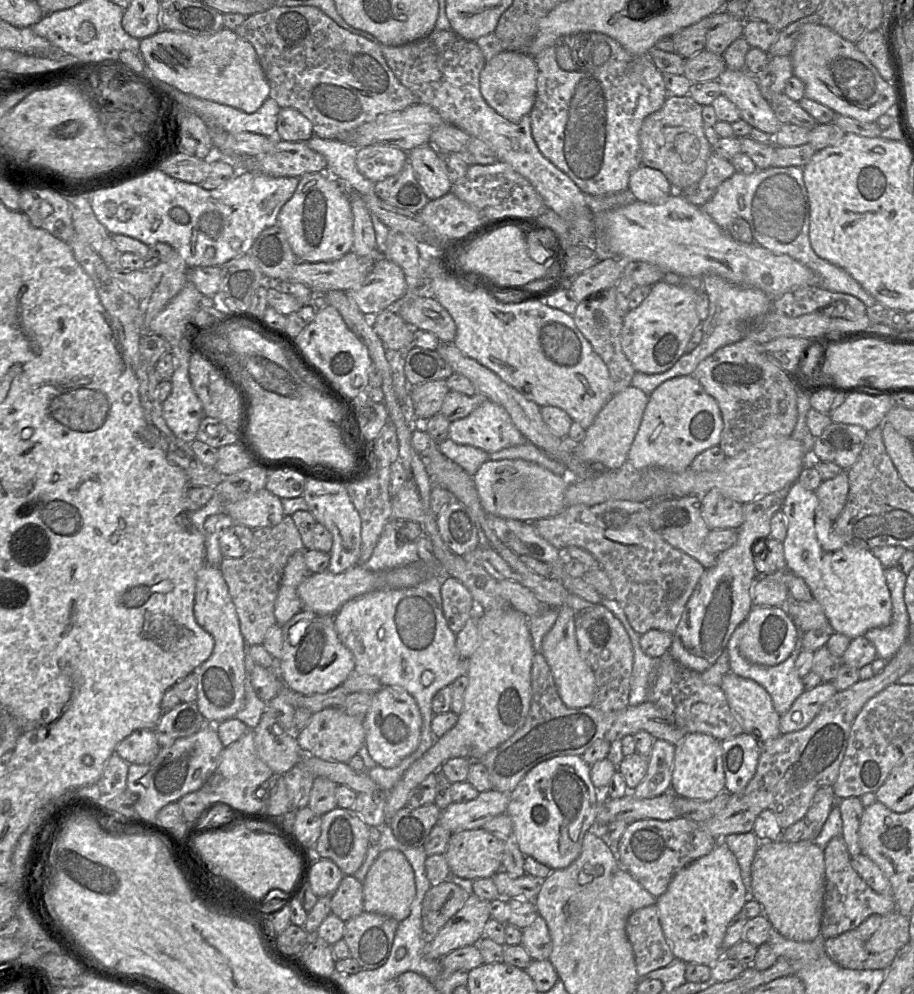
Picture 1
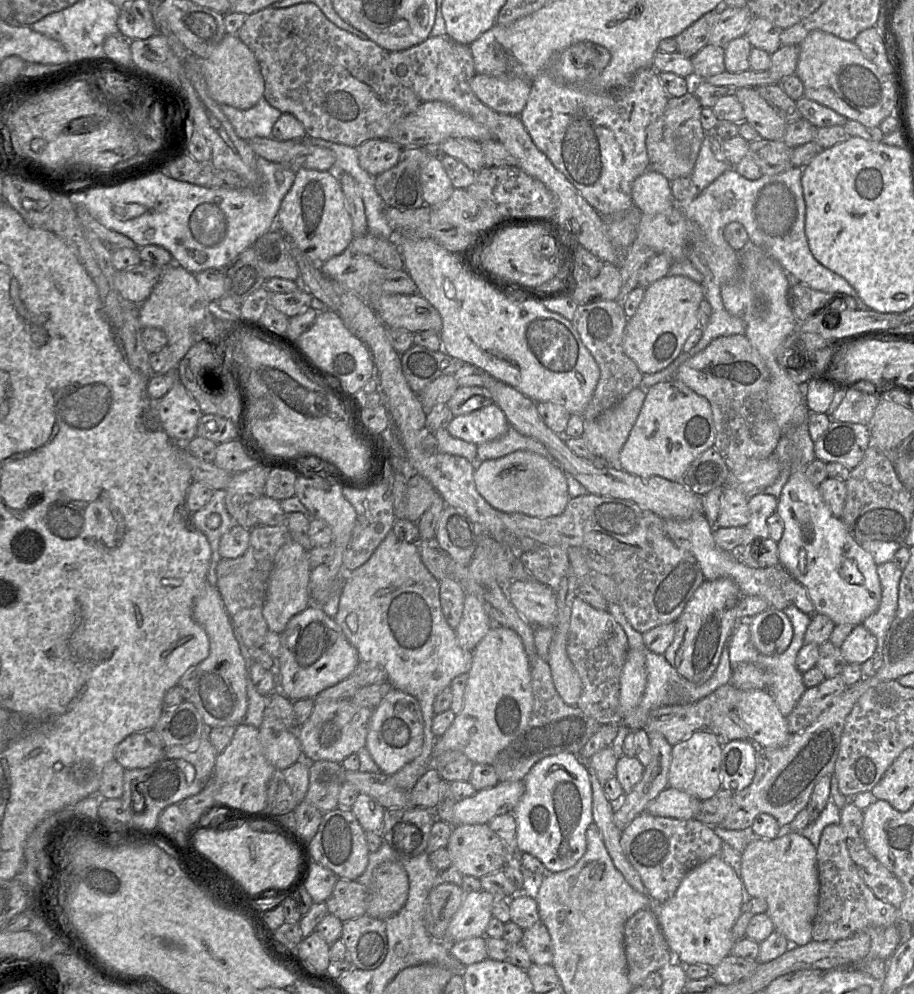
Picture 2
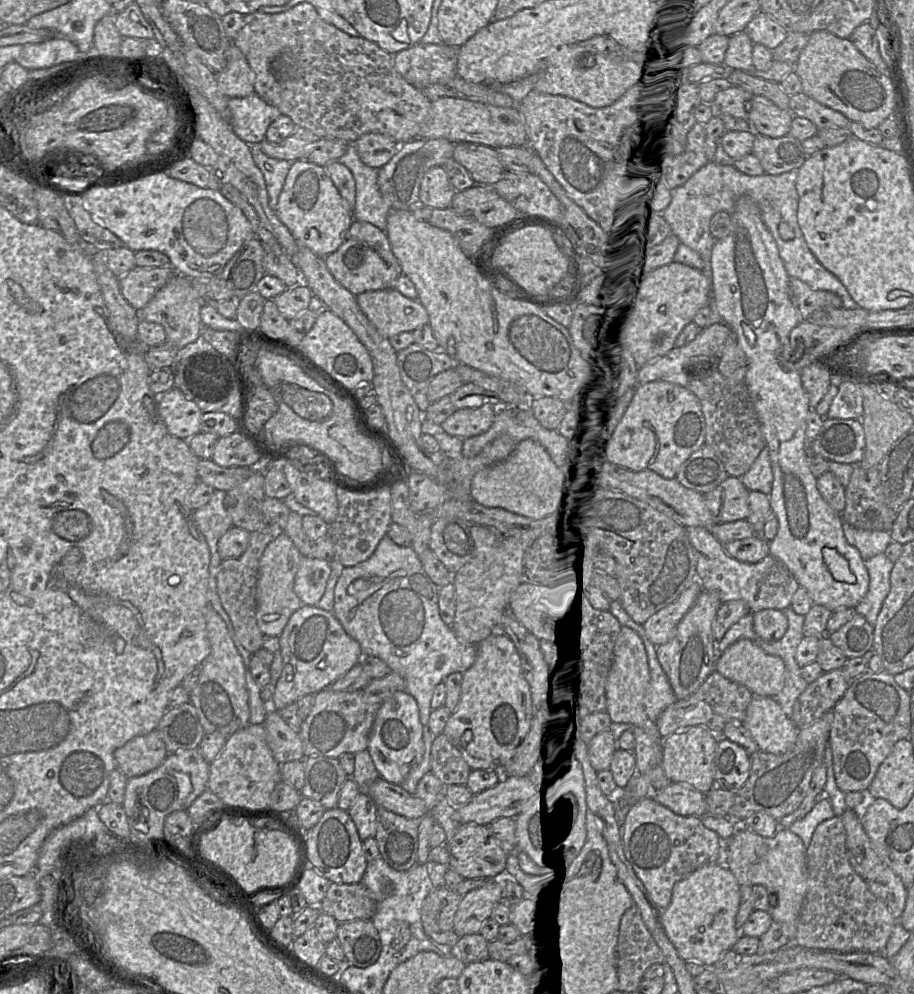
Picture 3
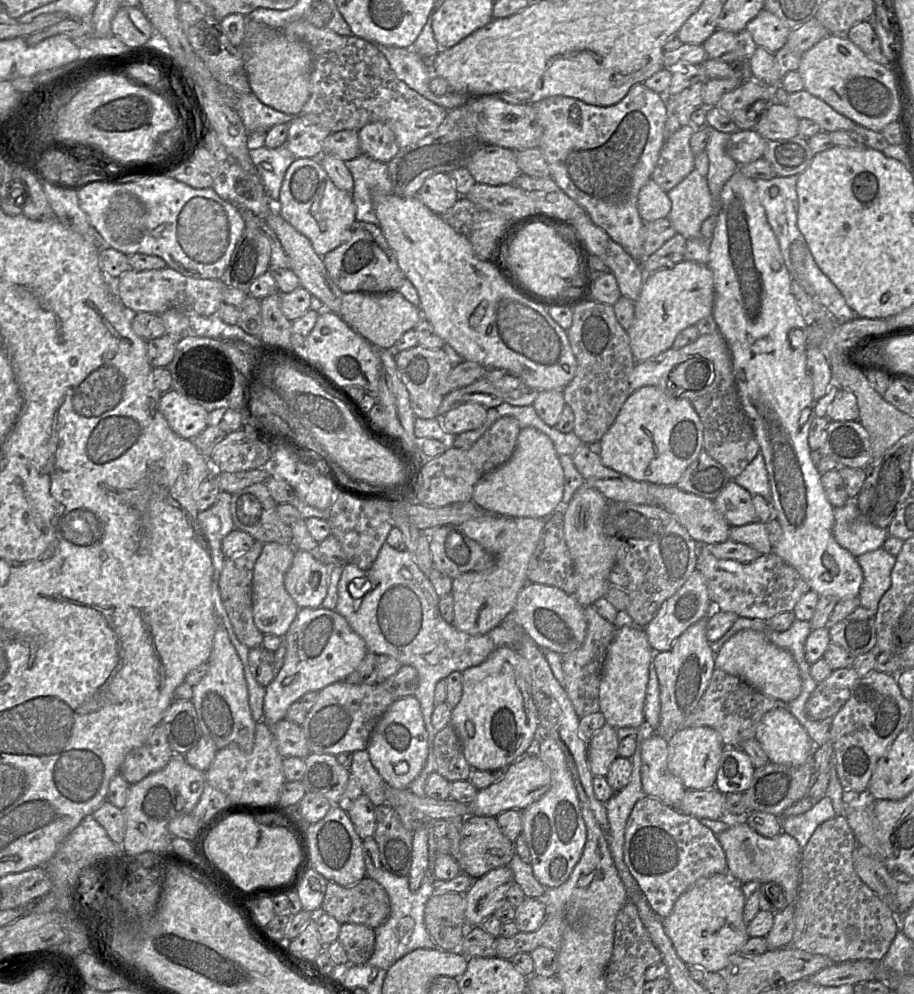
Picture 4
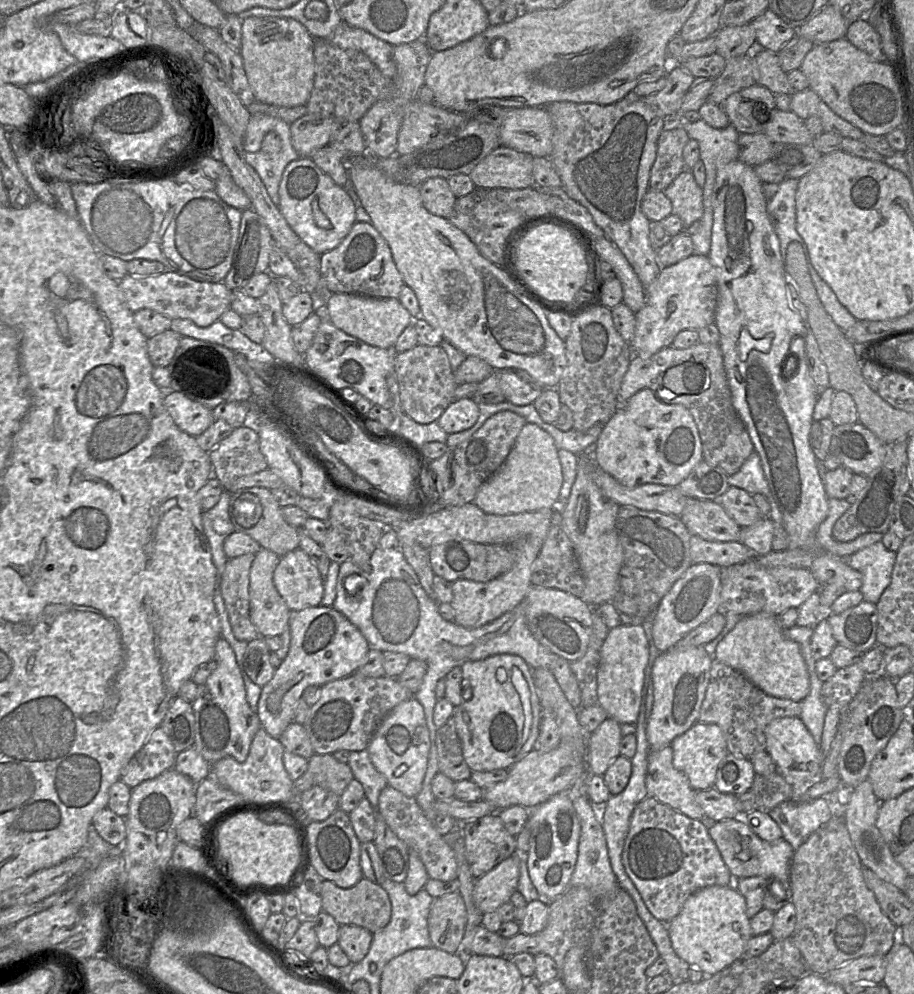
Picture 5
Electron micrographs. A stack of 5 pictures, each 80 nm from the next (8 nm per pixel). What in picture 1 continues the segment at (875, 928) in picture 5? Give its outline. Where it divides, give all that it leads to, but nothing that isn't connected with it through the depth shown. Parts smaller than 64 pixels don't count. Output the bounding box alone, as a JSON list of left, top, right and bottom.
[820,836,898,939]

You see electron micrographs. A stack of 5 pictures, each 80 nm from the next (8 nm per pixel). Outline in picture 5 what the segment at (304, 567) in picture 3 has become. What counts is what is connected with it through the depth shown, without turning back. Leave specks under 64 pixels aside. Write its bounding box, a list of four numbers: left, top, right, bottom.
[273,548,324,612]

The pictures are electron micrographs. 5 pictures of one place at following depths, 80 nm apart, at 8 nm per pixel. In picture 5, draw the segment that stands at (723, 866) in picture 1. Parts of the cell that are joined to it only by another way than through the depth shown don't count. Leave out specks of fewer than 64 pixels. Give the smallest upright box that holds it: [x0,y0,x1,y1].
[666,883,753,976]

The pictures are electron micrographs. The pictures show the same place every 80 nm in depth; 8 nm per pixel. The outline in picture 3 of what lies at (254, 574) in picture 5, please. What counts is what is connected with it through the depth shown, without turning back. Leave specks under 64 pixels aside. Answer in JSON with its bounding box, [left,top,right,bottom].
[257,533,302,637]

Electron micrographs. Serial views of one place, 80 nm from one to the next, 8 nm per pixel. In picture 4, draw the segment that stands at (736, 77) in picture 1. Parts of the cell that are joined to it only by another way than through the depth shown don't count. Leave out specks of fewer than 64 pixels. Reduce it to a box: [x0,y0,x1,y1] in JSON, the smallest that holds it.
[748,102,799,141]

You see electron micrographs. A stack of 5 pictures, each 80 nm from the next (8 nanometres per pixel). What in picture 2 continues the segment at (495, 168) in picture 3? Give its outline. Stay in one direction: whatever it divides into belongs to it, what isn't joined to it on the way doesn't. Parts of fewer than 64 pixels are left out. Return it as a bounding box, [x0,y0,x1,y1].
[438,138,486,172]

